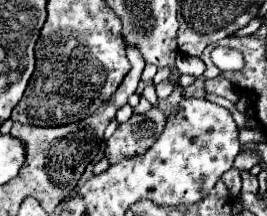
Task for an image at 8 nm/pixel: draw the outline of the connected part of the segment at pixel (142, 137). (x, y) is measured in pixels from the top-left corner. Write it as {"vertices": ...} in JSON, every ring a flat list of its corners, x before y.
{"vertices":[[152,108,146,114,134,114,128,122,118,124,116,132,106,140,106,158,110,164,118,164,124,158,146,154,160,132,166,126,166,116]]}

